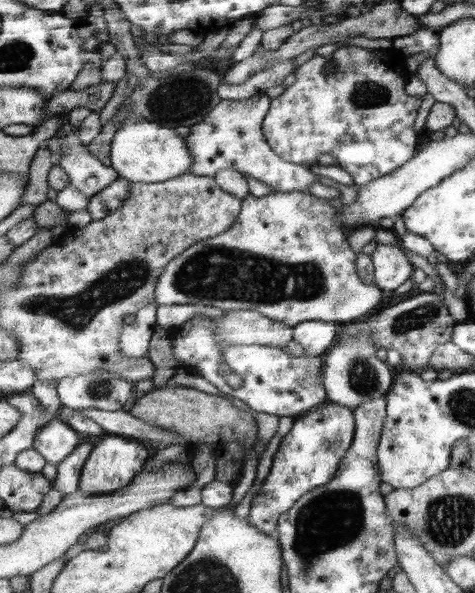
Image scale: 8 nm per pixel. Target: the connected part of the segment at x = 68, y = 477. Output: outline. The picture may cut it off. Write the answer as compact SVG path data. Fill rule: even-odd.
M89 441L79 444L76 450L72 451L62 463L57 465L58 475L53 481L55 490L63 493L64 496L79 491L79 478L83 466L94 446L95 444Z

